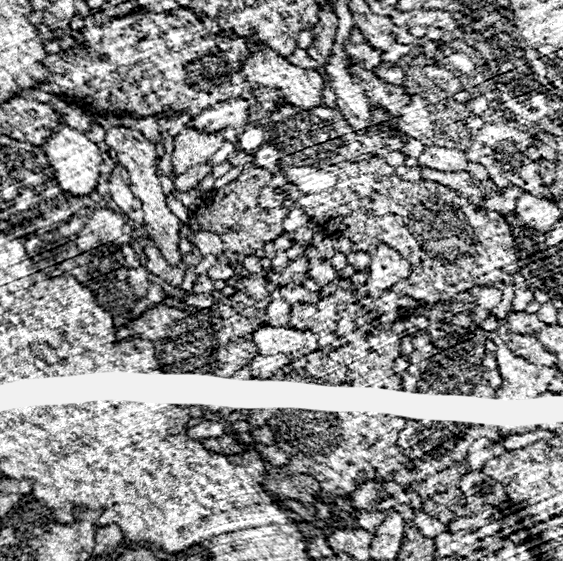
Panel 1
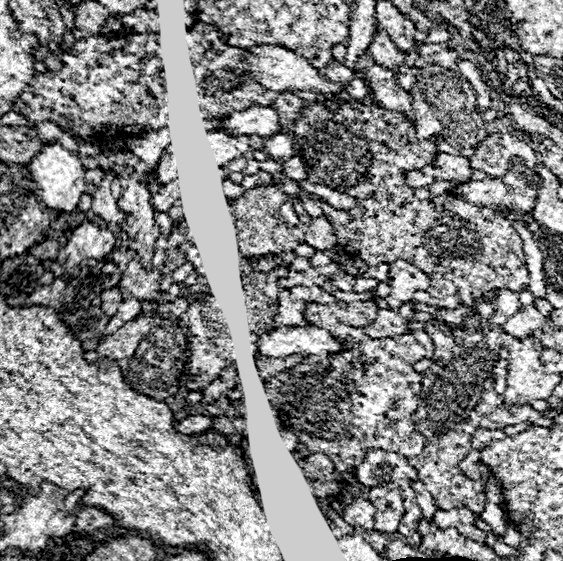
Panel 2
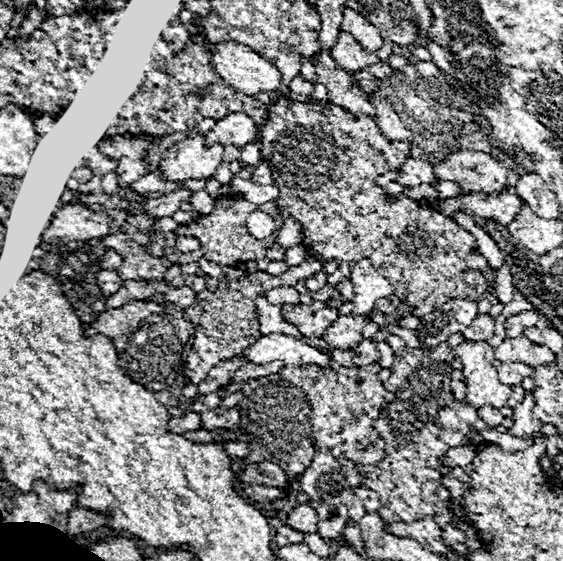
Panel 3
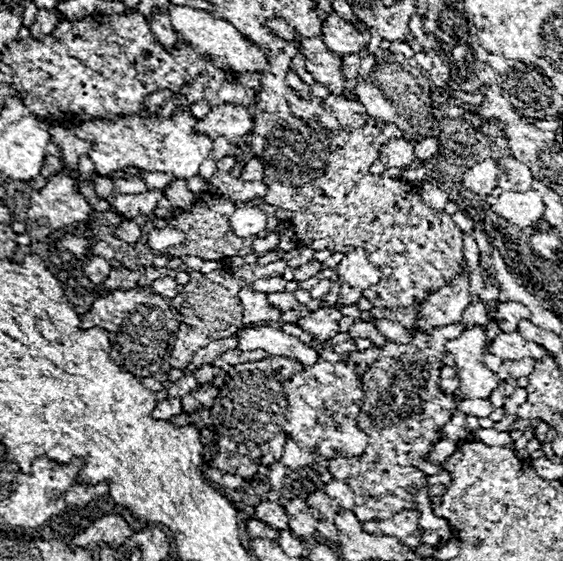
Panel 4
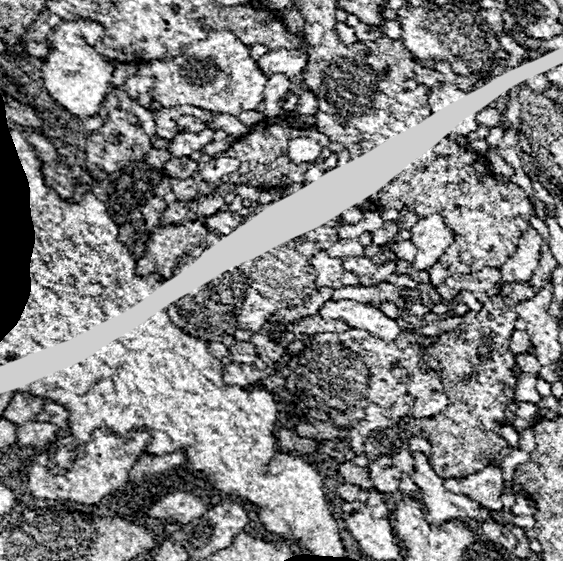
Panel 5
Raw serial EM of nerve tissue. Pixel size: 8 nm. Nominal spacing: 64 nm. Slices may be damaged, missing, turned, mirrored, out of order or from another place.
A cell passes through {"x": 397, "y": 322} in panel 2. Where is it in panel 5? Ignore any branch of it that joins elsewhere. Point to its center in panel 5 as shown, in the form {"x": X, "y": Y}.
{"x": 385, "y": 293}

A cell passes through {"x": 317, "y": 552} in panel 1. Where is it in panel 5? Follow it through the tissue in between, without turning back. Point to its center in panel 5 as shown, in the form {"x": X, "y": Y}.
{"x": 349, "y": 493}

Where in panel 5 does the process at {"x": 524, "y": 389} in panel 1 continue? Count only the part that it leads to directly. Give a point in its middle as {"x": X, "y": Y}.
{"x": 544, "y": 334}

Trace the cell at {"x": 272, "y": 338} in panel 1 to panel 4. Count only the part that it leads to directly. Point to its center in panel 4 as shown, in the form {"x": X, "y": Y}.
{"x": 276, "y": 342}

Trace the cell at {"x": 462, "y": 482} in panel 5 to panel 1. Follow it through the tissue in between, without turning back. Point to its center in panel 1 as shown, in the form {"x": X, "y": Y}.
{"x": 447, "y": 544}

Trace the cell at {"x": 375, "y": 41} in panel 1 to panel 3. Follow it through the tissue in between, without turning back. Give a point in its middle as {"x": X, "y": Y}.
{"x": 364, "y": 34}

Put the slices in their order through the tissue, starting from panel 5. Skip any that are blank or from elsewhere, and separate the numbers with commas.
5, 4, 3, 2, 1

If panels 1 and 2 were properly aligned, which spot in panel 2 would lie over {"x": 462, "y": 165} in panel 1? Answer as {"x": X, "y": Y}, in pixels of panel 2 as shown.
{"x": 475, "y": 176}

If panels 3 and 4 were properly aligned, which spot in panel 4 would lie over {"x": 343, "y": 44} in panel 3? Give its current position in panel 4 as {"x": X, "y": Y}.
{"x": 337, "y": 31}

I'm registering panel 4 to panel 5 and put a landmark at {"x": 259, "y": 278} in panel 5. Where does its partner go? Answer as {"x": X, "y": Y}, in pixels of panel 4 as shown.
{"x": 190, "y": 313}

